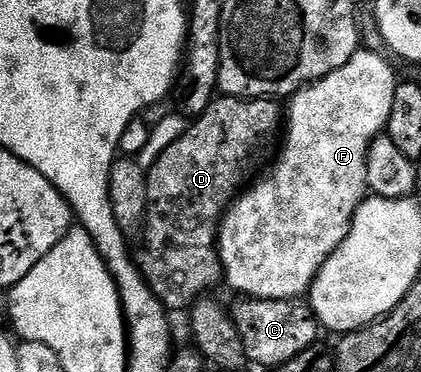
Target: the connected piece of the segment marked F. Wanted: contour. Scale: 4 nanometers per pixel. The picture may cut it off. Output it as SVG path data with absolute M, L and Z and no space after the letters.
M376 49L356 51L342 69L291 96L289 103L292 104L286 107L284 148L280 151L280 160L265 179L258 180L252 188L249 186L220 220L218 250L220 264L224 267L223 282L229 283L237 291L237 296L293 301L307 296L325 261L342 241L346 241L352 219L369 194L368 150L375 139L385 134L390 108L394 105L398 76L380 53Z

